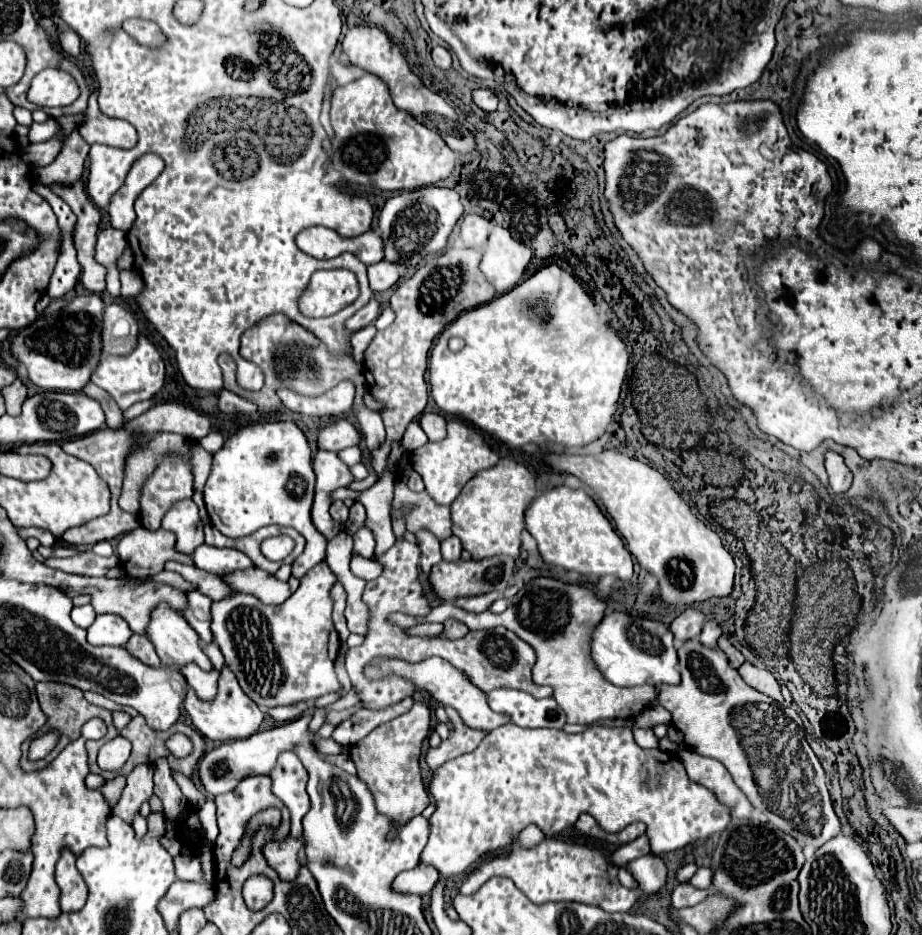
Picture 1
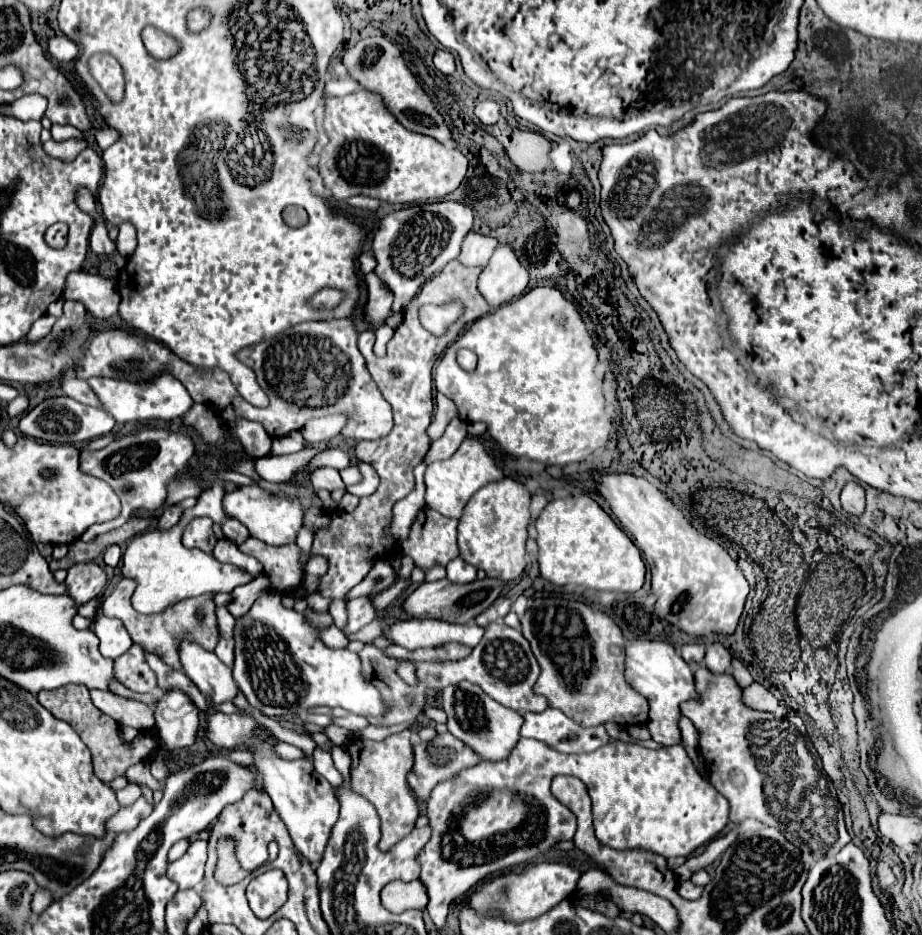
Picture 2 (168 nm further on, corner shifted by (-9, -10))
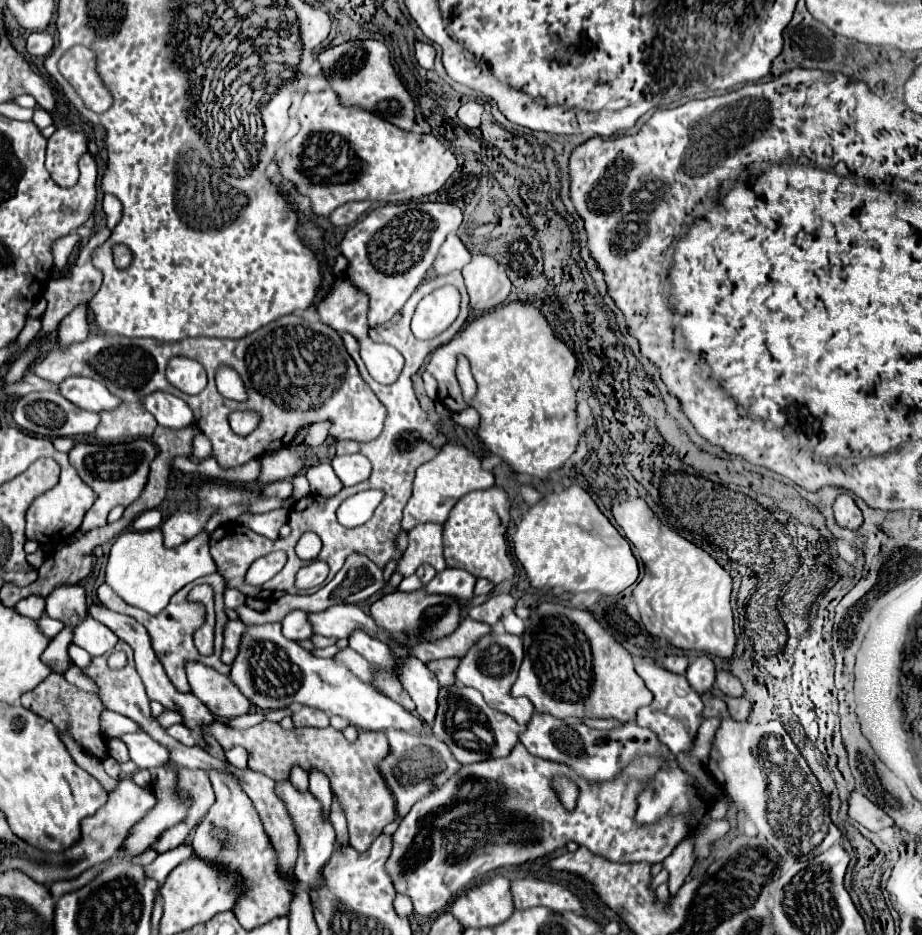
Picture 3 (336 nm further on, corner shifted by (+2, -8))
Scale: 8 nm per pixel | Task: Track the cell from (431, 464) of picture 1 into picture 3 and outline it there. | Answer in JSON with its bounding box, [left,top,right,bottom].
[403,444,495,532]

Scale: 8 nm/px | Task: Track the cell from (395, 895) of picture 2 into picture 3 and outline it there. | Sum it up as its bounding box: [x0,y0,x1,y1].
[393,894,413,916]

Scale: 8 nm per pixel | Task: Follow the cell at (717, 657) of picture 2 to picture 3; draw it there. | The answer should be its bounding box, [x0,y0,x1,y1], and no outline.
[685,654,715,694]

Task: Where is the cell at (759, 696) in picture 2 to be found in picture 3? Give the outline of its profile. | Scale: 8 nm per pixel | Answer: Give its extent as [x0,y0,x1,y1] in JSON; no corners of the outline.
[721,696,749,720]

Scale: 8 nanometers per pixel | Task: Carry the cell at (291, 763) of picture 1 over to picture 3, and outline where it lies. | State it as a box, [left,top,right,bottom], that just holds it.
[277,780,335,888]

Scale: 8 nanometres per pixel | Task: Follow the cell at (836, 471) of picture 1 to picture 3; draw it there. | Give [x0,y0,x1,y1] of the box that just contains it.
[833,494,863,530]

